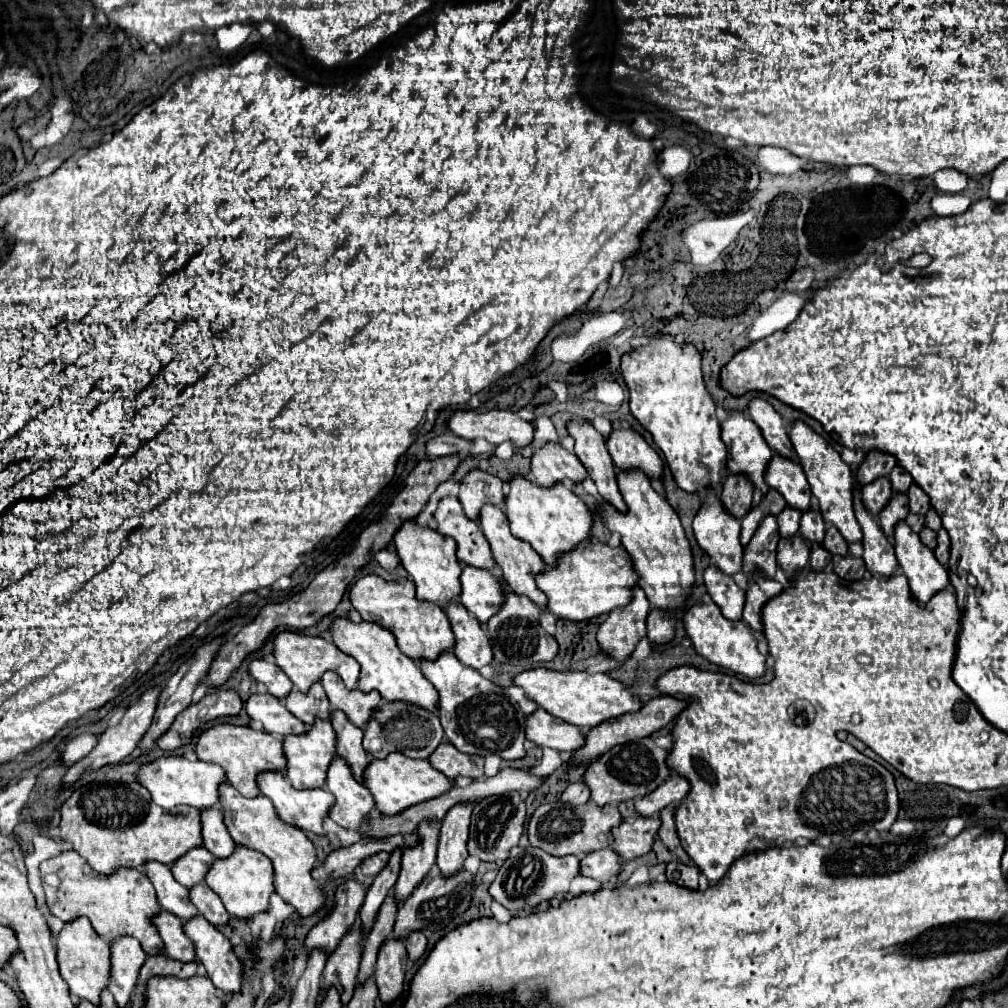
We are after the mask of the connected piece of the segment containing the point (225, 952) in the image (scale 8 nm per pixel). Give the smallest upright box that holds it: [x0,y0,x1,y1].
[184,915,242,997]

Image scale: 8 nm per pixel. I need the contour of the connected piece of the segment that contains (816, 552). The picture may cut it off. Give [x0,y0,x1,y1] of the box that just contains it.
[810,545,832,571]

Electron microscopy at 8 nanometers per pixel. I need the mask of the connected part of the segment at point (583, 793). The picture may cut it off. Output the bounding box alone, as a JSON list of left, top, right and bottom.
[562,783,590,805]

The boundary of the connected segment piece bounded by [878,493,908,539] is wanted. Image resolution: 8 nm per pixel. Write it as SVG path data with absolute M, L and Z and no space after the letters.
M904 493L892 495L890 503L884 507L884 511L882 511L880 517L878 517L878 523L880 523L880 527L882 527L882 531L884 531L884 535L886 535L888 539L892 539L894 527L896 527L900 521L904 521L906 515L908 515L908 497L906 497Z

